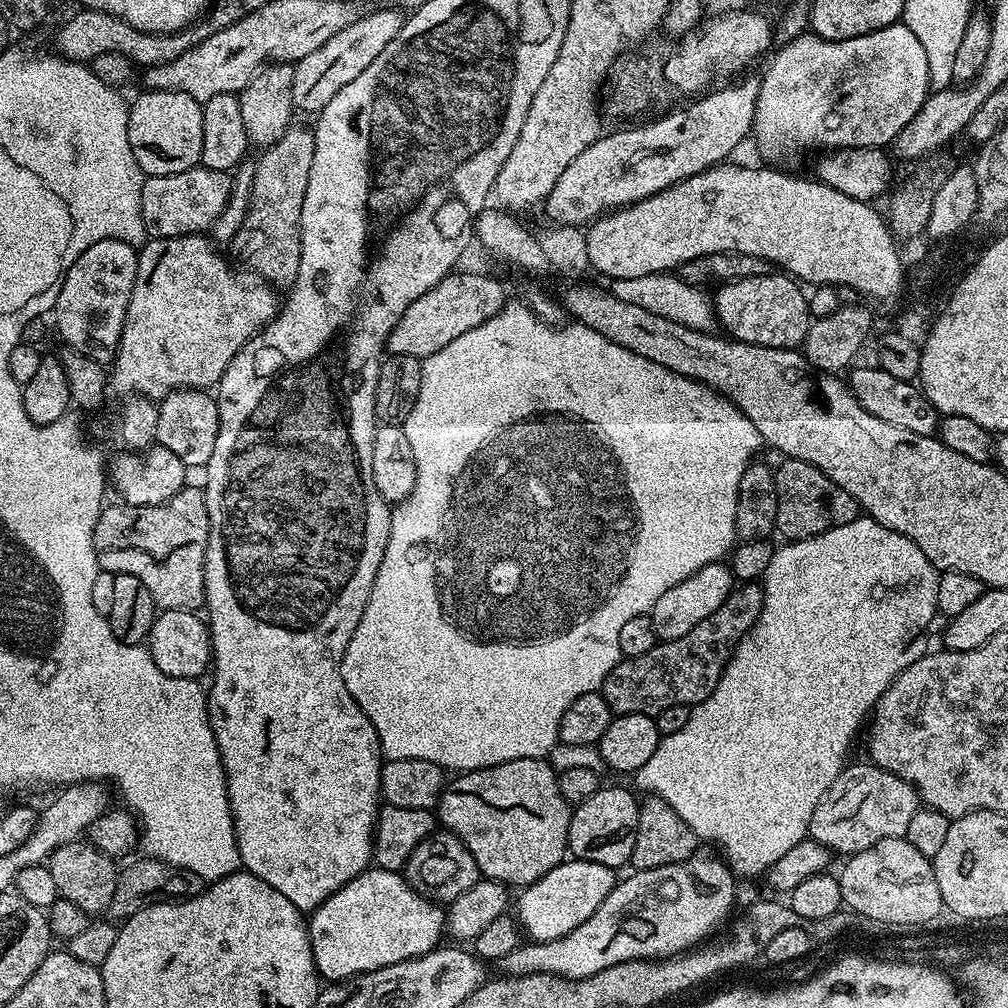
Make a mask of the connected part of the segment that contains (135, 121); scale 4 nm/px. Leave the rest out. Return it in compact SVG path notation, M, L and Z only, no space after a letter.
M144 90L136 101L131 101L128 109L130 150L134 150L134 158L145 176L182 174L182 170L200 164L203 113L201 101L181 92Z

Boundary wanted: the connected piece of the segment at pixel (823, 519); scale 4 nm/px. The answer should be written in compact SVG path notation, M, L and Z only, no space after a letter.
M787 458L775 465L776 493L778 494L778 518L776 532L784 535L785 541L814 538L826 530L834 530L834 526L846 526L846 522L854 522L862 514L860 503L842 486L838 486L822 470L810 466L810 462L790 460Z

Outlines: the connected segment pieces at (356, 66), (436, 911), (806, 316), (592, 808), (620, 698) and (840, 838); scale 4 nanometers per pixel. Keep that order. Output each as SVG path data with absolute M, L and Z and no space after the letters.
M390 8L363 16L338 30L338 34L334 34L334 38L330 38L326 46L318 46L314 54L306 54L306 58L295 61L293 109L300 111L301 108L304 112L319 114L330 102L330 98L334 98L334 94L342 90L342 86L354 82L354 78L358 78L358 74L362 74L362 70L366 70L366 66L370 66L370 62L374 62L378 54L382 54L384 47L394 42L398 30L402 30L405 21L403 15L399 16Z
M372 866L346 882L346 886L326 898L326 902L313 908L306 923L317 973L325 981L339 982L403 960L415 960L418 956L425 956L441 943L440 935L445 935L446 912L427 895L417 892L400 872L387 872Z
M769 274L767 276L755 276L754 278L742 278L738 282L719 285L714 295L714 316L725 328L727 335L733 340L741 340L743 344L757 344L758 346L770 346L771 348L799 349L807 338L810 325L810 313L808 311L808 296L805 289L793 277L787 274Z
M601 786L594 798L575 805L568 831L568 850L575 859L602 862L602 866L617 870L631 861L641 801L636 800L637 793L629 788Z
M744 582L733 587L732 593L710 614L710 618L702 618L690 634L682 638L658 642L646 654L625 656L606 674L602 694L611 706L613 713L646 714L655 718L669 706L683 704L695 706L718 686L720 675L738 642L755 625L762 610L764 590L759 583Z
M870 762L864 764L845 765L838 778L830 786L814 814L811 815L811 824L808 827L809 837L819 842L829 851L838 851L842 856L869 849L870 846L892 837L905 837L908 833L910 821L920 807L920 799L912 784L896 776L895 772L882 771Z

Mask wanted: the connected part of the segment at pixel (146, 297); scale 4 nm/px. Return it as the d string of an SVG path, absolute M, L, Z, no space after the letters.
M193 234L190 236L158 236L149 239L139 249L136 257L136 281L134 290L130 294L130 302L126 310L126 318L120 335L120 345L116 348L116 354L110 364L110 388L116 392L132 392L136 396L147 396L149 398L163 398L171 392L181 390L208 390L220 383L220 375L226 370L226 366L242 350L242 346L251 340L264 327L275 318L278 311L277 293L267 283L255 282L256 284L239 284L232 268L219 256L220 253L207 235Z

